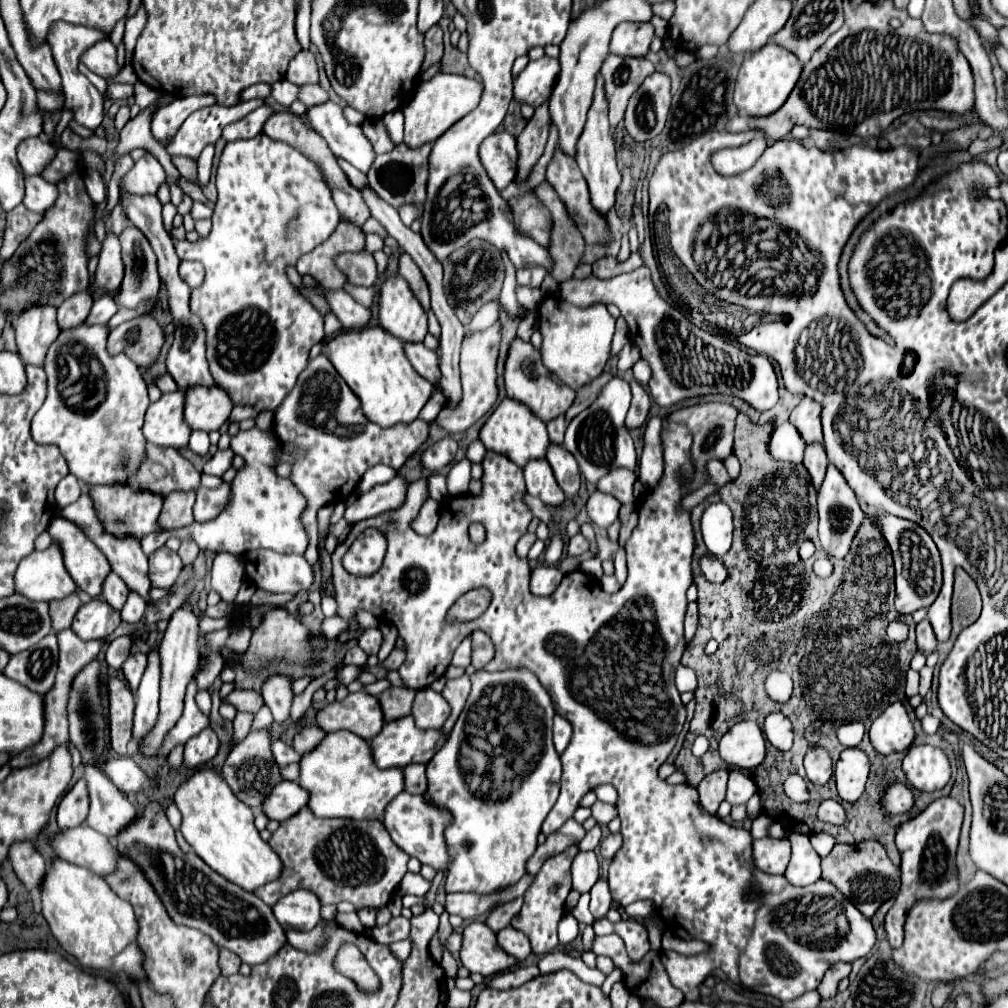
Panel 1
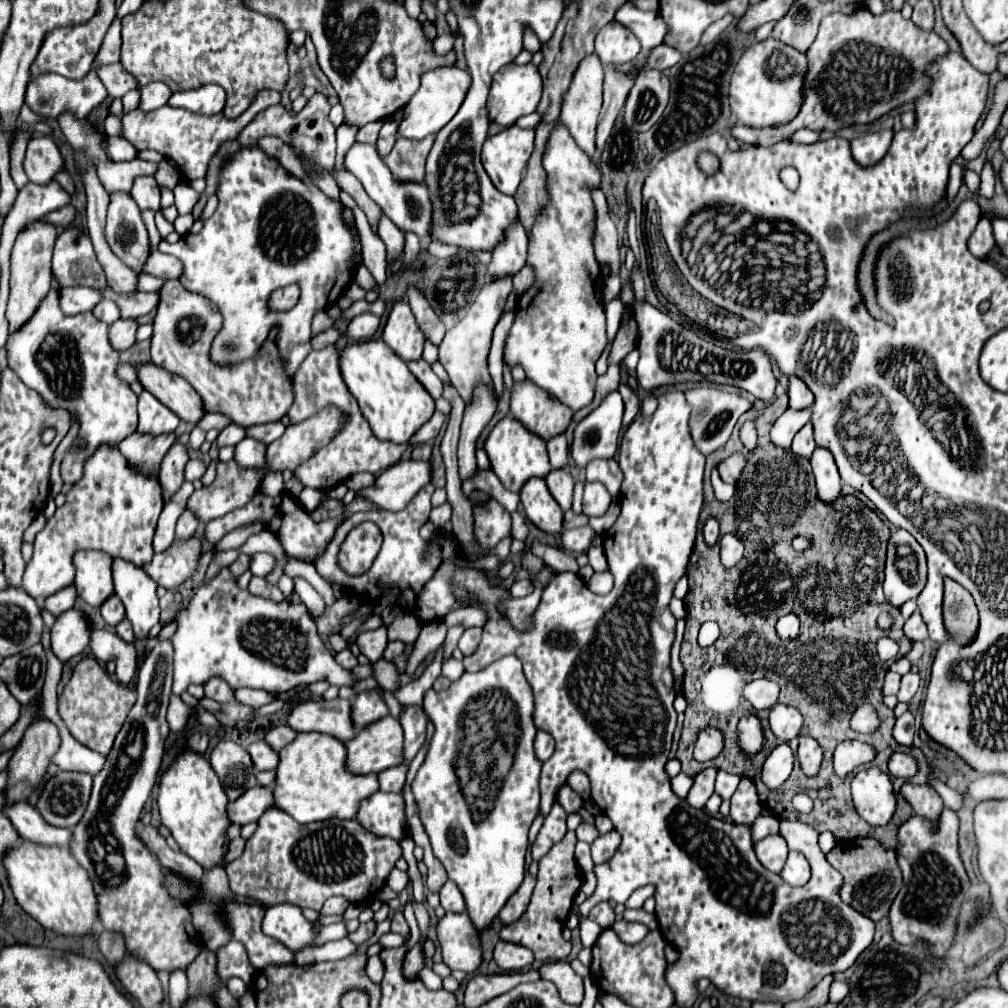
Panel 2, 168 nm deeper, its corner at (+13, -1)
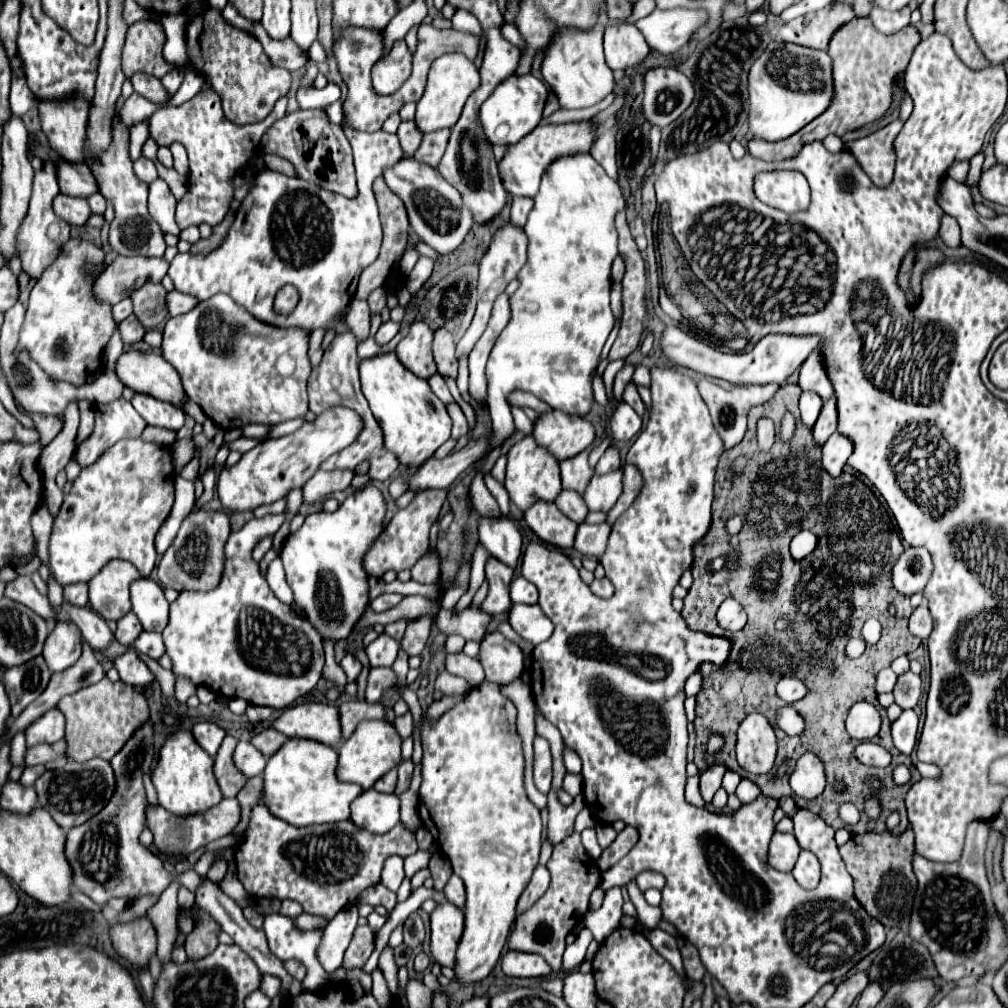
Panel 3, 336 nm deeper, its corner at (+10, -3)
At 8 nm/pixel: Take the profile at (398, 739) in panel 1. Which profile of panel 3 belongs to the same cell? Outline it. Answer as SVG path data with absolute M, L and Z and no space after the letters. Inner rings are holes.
M379 719L379 721L365 721L357 725L357 731L339 747L339 765L337 765L337 779L347 783L357 783L363 789L371 789L373 783L383 777L389 769L399 765L401 761L401 737L397 735L393 723Z

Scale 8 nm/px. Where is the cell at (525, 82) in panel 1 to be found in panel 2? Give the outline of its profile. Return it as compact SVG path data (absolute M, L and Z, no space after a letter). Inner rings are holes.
M534 63L506 65L492 81L488 97L490 119L502 127L510 127L518 117L536 109L542 95L542 79Z

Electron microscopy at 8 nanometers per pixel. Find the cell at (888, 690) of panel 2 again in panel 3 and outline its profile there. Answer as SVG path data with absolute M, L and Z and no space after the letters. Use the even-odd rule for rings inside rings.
M891 667L881 669L875 679L875 691L877 693L891 693L895 687L895 681L897 681L897 675L891 671Z

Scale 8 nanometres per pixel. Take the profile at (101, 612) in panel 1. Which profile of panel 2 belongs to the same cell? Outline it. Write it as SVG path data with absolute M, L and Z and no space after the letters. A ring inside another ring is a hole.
M68 609L52 627L52 651L64 663L80 655L90 645L90 623L78 609Z

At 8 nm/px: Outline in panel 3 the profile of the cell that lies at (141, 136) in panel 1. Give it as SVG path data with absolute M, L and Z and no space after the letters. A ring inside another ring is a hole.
M173 69L173 71L169 71L161 81L163 81L165 89L173 95L173 93L177 93L177 89L179 89L179 85L181 85L181 81L183 81L183 71L181 71L181 69Z

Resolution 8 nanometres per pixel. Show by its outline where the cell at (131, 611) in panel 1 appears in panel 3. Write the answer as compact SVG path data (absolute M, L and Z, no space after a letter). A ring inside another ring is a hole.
M143 631L143 633L139 635L139 639L135 641L133 647L139 649L141 653L147 653L147 655L153 657L153 659L159 659L159 657L165 653L165 643L163 643L163 639L161 639L161 633Z

